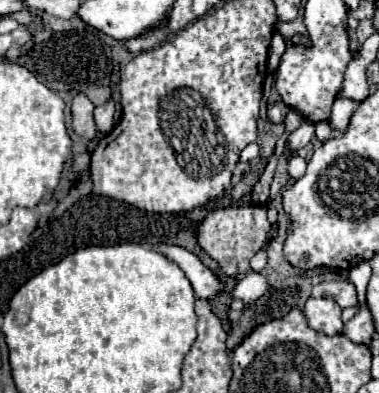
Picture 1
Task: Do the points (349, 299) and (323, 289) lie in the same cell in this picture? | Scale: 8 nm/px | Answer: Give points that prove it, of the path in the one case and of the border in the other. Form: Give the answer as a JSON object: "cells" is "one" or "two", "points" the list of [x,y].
{"cells":"one","points":[[346,288]]}

